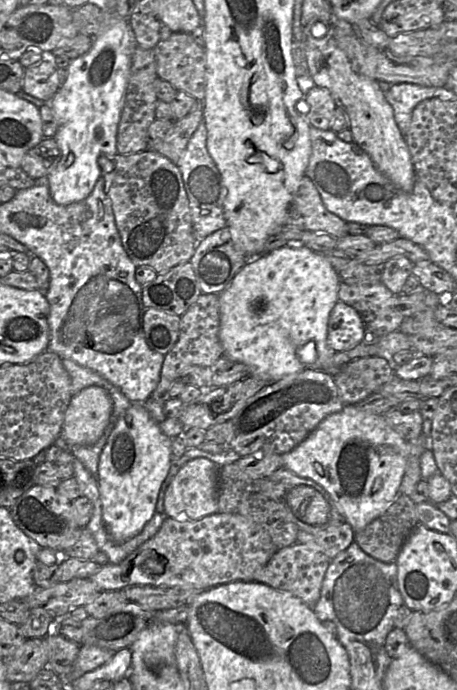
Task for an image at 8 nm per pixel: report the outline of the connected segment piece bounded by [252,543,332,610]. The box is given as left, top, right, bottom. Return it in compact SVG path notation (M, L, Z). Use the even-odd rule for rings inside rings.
M295 543L277 550L268 563L254 574L252 581L289 592L313 610L319 599L322 581L331 560L314 543Z

